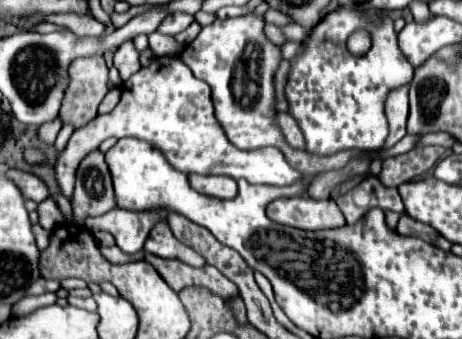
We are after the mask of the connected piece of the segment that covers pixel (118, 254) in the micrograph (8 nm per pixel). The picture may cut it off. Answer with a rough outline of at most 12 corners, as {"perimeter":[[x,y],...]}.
{"perimeter":[[117,245],[102,248],[111,263],[143,260],[144,249],[133,256],[124,254]]}

